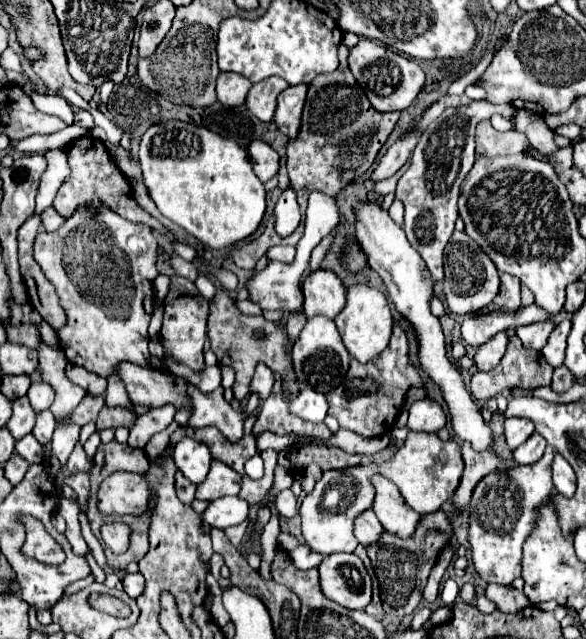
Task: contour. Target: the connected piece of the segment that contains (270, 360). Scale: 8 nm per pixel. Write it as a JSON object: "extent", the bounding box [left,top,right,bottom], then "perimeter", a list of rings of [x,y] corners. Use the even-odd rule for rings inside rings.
{"extent":[209,289,297,399],"perimeter":[[[217,289],[217,295],[211,303],[211,313],[209,313],[209,341],[211,341],[211,351],[217,355],[221,365],[231,365],[237,373],[235,383],[233,383],[233,393],[235,399],[245,399],[245,385],[249,385],[255,365],[263,361],[269,369],[277,371],[283,377],[283,387],[291,391],[291,399],[295,397],[297,383],[295,383],[295,373],[291,371],[291,357],[285,355],[285,333],[283,327],[275,327],[273,323],[265,321],[263,317],[245,317],[239,313],[235,307],[235,301],[223,291]],[[261,333],[263,339],[257,339],[255,335]]]}

